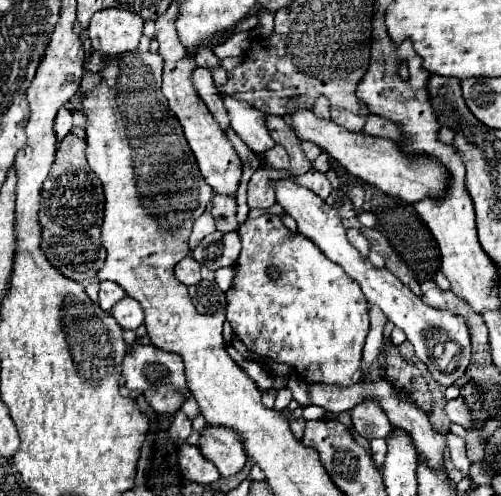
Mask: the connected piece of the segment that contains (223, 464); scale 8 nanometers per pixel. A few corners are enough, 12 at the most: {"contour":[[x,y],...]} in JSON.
{"contour":[[207,425],[197,447],[221,477],[233,477],[247,461],[235,429]]}

